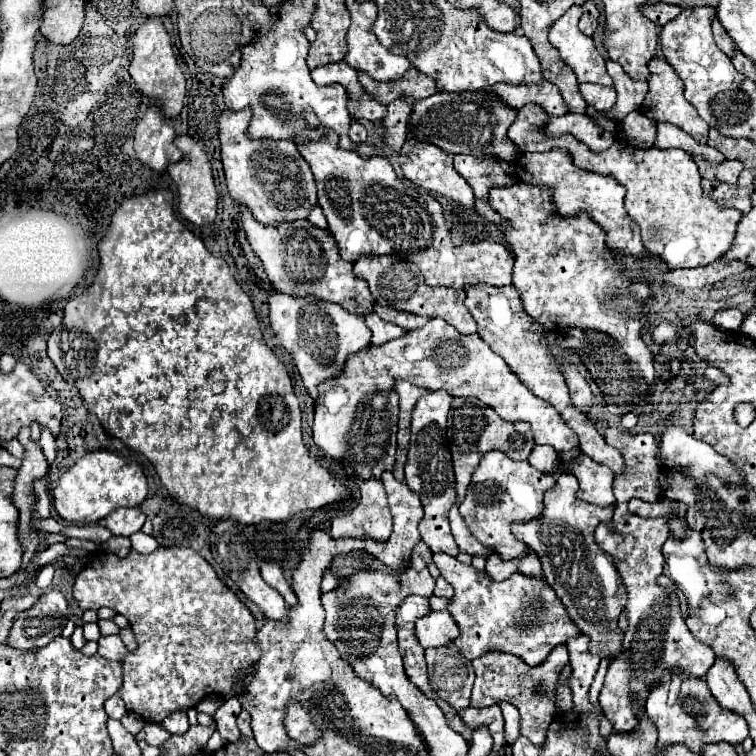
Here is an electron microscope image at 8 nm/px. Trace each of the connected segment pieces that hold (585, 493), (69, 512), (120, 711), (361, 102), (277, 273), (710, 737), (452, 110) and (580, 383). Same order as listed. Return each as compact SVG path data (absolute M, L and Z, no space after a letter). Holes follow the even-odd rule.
M580 451L574 453L574 457L578 457L578 463L572 463L572 475L580 483L576 497L600 507L614 505L614 493L612 493L614 473Z
M98 449L86 453L82 459L78 459L52 487L50 491L56 513L68 521L78 525L90 525L98 523L106 515L110 515L118 507L138 507L146 495L148 485L146 477L136 461L124 459L116 453Z
M114 695L112 699L108 699L104 707L106 707L106 713L108 713L108 717L112 717L112 719L122 719L122 717L126 715L124 701L122 701L118 695Z
M364 91L364 95L356 101L348 99L348 113L354 119L368 119L368 121L382 121L386 115L386 105L378 103L370 93Z
M242 205L240 211L250 247L264 263L272 287L288 295L320 295L320 299L340 303L356 315L372 313L374 299L368 291L368 283L356 277L352 271L352 263L344 261L338 255L336 241L328 229L318 229L308 219L298 219L294 223L280 223L272 227L258 223L248 207Z
M666 673L658 685L650 689L650 703L646 705L646 713L650 721L658 727L658 747L684 743L692 751L702 751L704 743L714 741L730 741L730 745L740 745L748 737L748 725L742 715L736 715L716 701L716 697L708 691L702 679L684 675L684 673ZM672 681L676 683L672 685ZM678 693L676 701L670 705L668 695Z
M484 89L460 91L460 93L440 91L432 97L426 97L414 103L408 129L414 139L424 139L428 143L434 143L448 153L464 153L464 155L476 155L476 157L494 155L506 163L514 163L520 151L508 139L506 133L508 133L508 127L514 123L516 113L518 113L516 109L504 105L502 99L486 93Z
M564 363L564 365L560 365L560 367L562 367L562 373L564 373L566 383L568 383L572 403L574 403L580 411L590 413L590 409L592 409L592 403L590 403L590 401L592 401L592 391L590 391L586 379L578 373L576 365L572 365L572 363Z

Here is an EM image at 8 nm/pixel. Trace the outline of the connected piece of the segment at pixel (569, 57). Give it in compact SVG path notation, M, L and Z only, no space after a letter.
M574 5L560 19L556 19L550 27L550 43L560 51L562 59L568 67L572 67L580 83L588 81L614 87L612 77L606 73L604 57L596 51L592 37L586 37L578 29L580 15L582 7Z

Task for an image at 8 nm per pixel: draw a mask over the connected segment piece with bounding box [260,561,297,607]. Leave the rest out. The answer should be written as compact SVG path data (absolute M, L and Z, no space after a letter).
M262 561L260 563L261 576L274 589L278 589L278 593L284 597L284 601L288 603L288 607L292 607L297 603L297 598L292 591L292 587L288 585L286 581L282 568L274 561Z

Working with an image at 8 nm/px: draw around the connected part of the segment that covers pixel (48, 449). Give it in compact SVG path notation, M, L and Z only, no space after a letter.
M46 427L41 428L39 444L48 461L49 466L51 466L56 457L58 448L56 447L55 438L53 437L50 430L46 429Z

